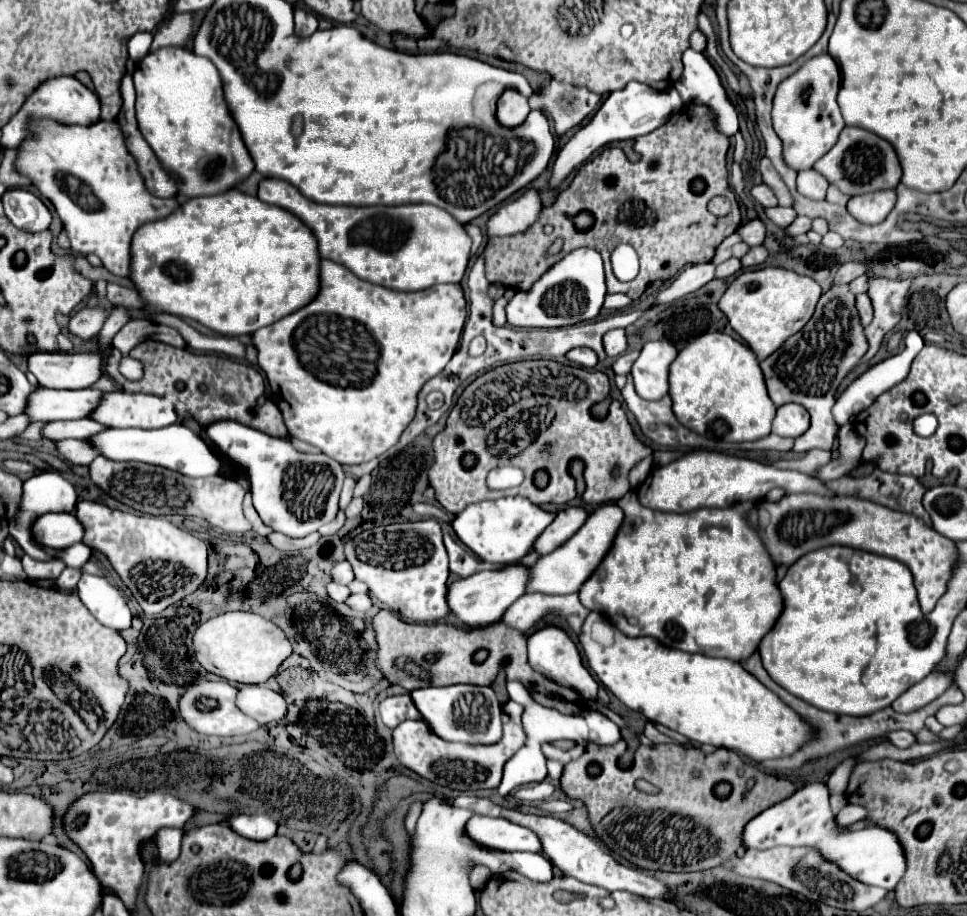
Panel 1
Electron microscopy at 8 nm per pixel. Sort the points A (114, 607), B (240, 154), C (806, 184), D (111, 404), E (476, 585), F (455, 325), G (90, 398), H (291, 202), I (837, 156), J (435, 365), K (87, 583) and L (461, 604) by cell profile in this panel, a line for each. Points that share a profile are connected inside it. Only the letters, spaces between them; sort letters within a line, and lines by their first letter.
A K
B
C
D
E L
F J
G
H
I

